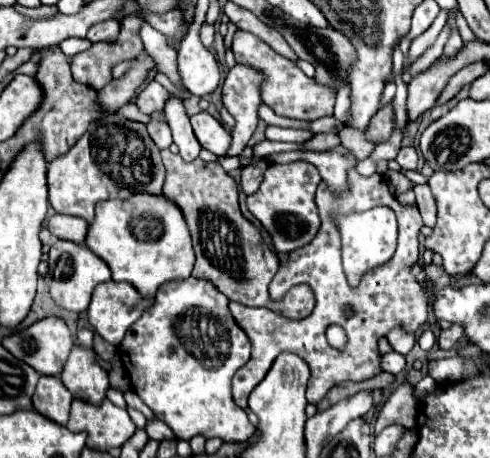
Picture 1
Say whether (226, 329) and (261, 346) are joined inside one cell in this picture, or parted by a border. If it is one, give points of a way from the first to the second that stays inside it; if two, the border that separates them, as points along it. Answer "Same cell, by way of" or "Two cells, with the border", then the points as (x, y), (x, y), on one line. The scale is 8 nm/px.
Two cells, with the border (229, 301), (229, 309), (233, 319), (250, 337), (252, 343), (250, 360), (232, 378), (232, 393)

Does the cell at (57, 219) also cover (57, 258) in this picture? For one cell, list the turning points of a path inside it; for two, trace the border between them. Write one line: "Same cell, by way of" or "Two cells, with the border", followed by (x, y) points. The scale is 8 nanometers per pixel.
Two cells, with the border (55, 239), (62, 239), (67, 241), (70, 240), (70, 242), (75, 242), (76, 244), (85, 243)

